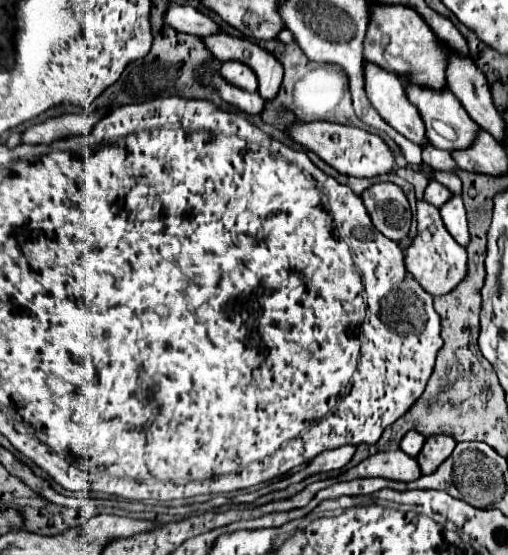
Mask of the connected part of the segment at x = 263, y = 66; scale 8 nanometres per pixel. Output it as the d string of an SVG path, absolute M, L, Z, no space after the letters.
M226 33L202 37L202 43L218 61L244 61L244 65L252 67L258 77L258 93L266 101L276 97L282 81L282 65L266 49L258 47L250 39L232 37Z

